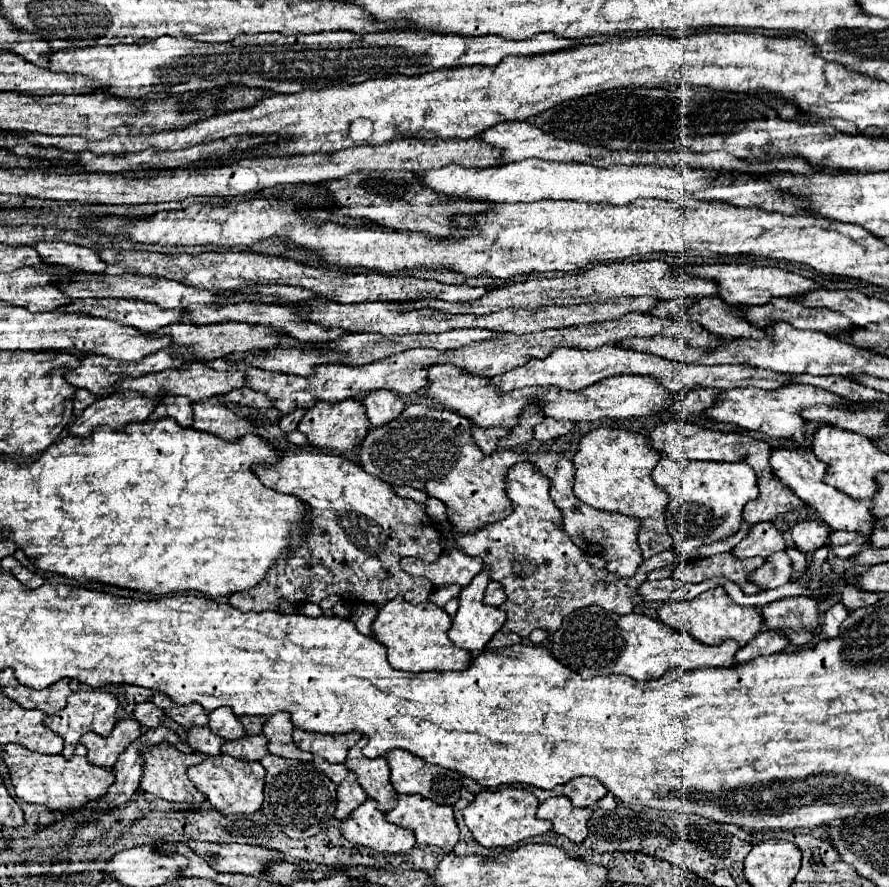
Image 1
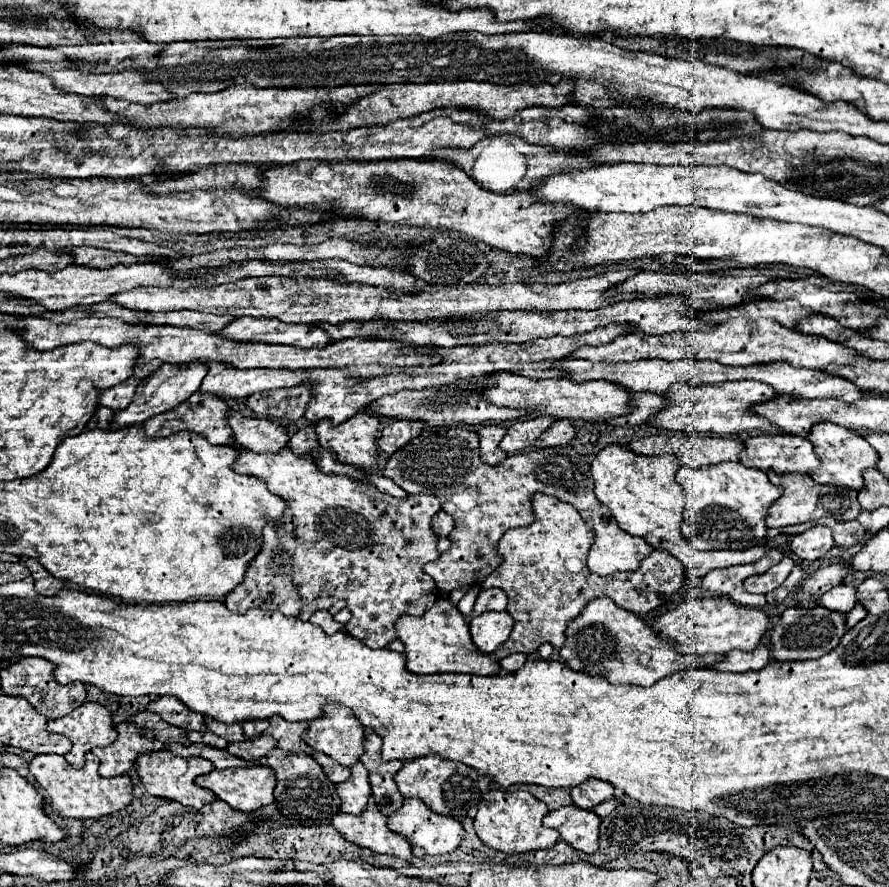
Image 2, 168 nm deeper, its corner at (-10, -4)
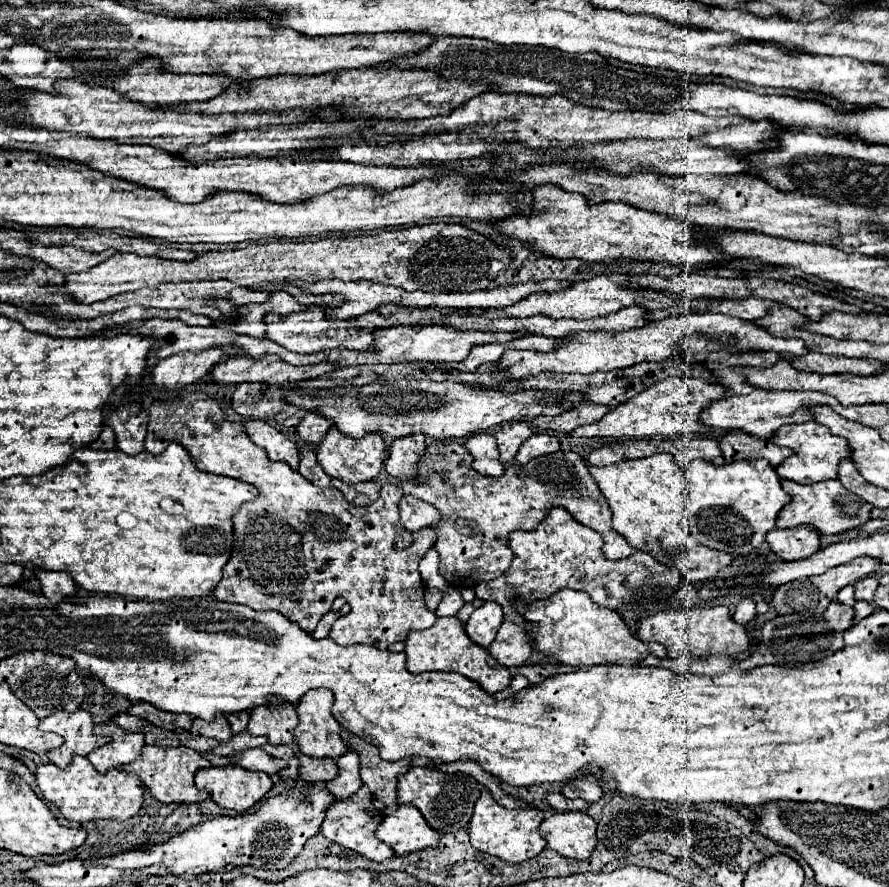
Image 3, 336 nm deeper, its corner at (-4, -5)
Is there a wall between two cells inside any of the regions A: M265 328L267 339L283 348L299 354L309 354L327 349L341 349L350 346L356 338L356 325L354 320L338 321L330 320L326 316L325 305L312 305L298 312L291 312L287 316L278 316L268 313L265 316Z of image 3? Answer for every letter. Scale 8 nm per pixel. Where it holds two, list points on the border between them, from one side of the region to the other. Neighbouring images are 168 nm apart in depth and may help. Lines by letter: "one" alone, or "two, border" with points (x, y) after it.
A: one

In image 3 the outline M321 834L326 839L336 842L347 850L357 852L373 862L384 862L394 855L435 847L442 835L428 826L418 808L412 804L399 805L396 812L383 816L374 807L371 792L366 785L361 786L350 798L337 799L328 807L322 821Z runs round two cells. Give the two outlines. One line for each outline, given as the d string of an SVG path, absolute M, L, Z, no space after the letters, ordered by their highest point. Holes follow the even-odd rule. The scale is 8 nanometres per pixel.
M366 785L361 786L350 798L335 800L325 812L324 821L321 825L321 834L328 840L336 842L347 850L357 852L373 862L384 862L394 857L395 852L387 844L378 840L376 829L383 820L383 814L376 810L371 798L371 792Z
M412 804L399 805L396 812L383 817L376 829L378 840L390 846L395 855L435 847L441 835L428 826L418 808Z

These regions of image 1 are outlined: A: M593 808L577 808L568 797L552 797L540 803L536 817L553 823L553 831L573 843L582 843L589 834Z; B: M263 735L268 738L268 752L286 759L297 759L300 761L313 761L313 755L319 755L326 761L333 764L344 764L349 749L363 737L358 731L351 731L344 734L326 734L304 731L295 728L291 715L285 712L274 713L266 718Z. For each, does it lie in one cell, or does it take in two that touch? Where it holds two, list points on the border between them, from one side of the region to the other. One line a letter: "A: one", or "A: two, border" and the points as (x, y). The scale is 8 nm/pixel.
A: one
B: two, border (295, 728), (291, 733), (293, 742), (302, 750), (313, 754)

